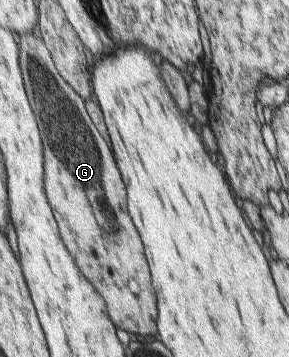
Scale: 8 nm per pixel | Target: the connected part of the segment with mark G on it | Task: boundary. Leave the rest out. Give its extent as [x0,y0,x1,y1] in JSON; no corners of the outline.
[19,34,155,336]

